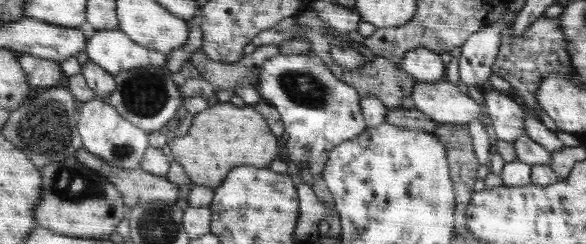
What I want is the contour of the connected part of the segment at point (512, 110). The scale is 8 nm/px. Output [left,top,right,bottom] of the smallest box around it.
[484,90,525,142]

